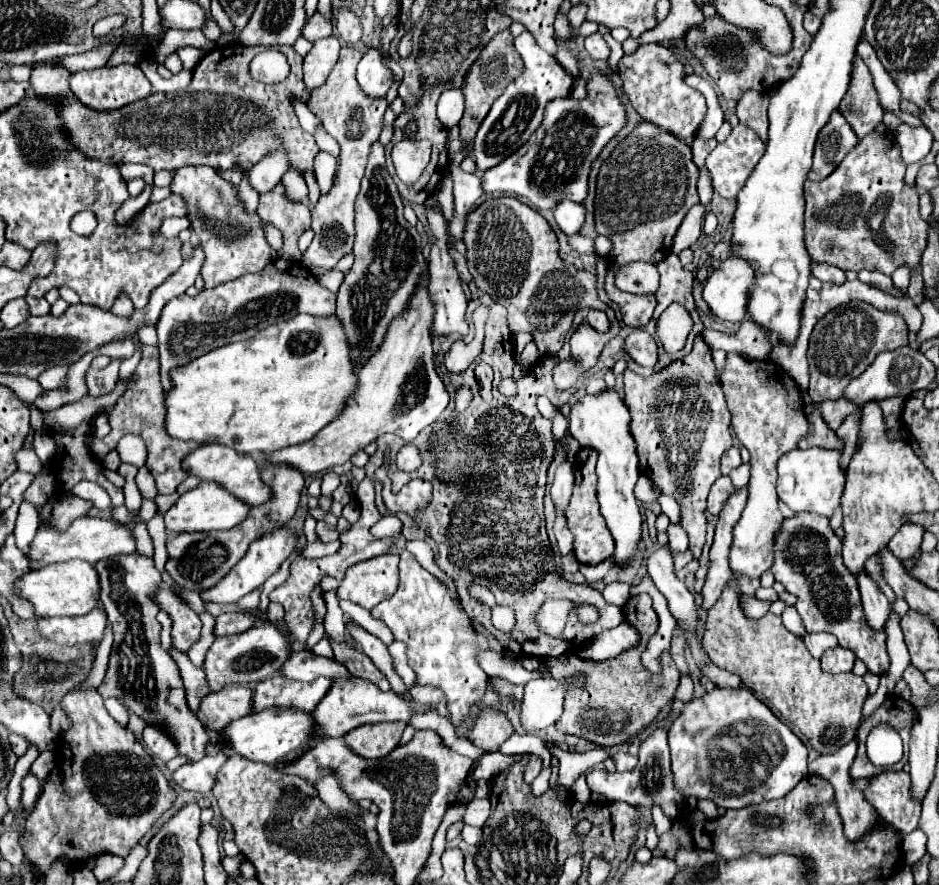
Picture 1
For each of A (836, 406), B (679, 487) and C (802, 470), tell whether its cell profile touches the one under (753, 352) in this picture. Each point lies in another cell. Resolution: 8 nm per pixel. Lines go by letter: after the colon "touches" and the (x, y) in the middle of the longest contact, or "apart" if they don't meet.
A: apart
B: touches (706, 342)
C: apart

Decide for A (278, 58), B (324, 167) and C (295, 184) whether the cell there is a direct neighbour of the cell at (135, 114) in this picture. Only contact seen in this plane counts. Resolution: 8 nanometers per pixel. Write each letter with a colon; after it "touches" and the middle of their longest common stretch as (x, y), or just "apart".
A: touches (270, 82)
B: touches (314, 160)
C: touches (297, 170)

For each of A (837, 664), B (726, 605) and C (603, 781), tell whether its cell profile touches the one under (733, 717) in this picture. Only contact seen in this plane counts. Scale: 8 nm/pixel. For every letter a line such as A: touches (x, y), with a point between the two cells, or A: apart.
A: apart
B: touches (747, 688)
C: touches (670, 767)

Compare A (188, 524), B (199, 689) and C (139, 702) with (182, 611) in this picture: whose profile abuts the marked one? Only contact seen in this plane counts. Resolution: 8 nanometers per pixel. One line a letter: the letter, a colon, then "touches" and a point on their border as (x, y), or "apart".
A: apart
B: touches (180, 651)
C: touches (155, 600)

